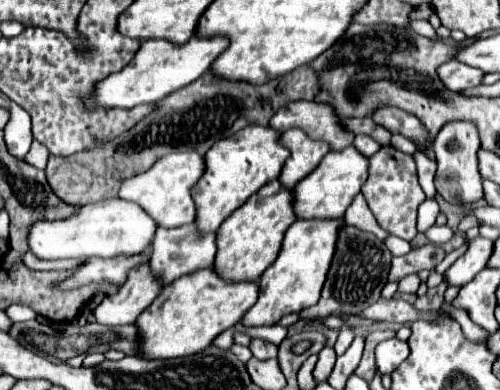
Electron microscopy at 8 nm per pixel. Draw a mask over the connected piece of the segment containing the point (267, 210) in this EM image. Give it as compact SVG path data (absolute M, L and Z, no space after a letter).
M278 179L264 185L216 231L218 253L214 267L218 275L226 281L258 281L268 265L276 261L284 233L294 221L296 213L292 205L292 189L284 187Z

